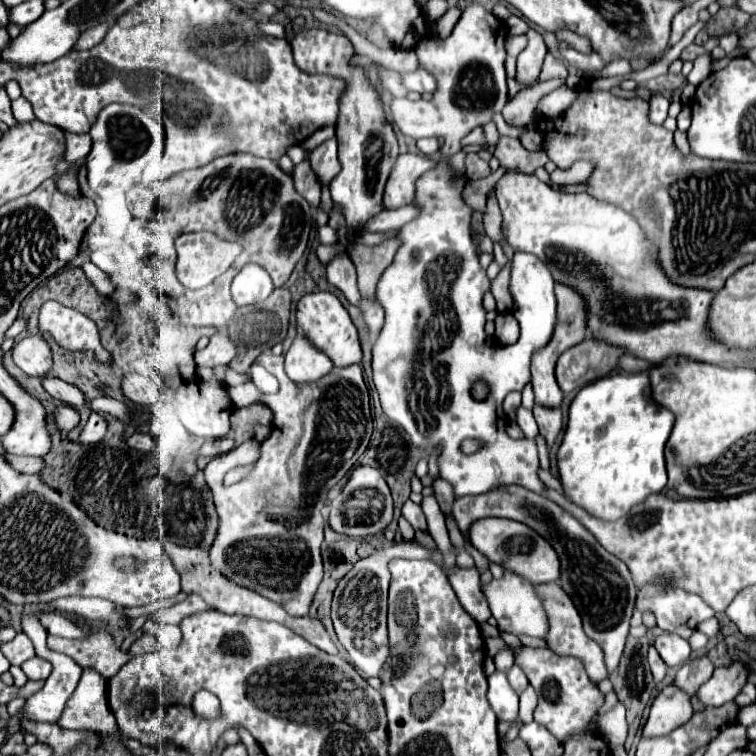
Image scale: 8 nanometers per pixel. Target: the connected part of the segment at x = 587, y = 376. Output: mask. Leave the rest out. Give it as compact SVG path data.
M585 338L577 350L579 354L561 354L555 376L557 384L563 392L571 392L575 388L587 386L593 380L607 376L619 362L625 350L617 350L617 346L605 346L605 342L593 342L593 338Z

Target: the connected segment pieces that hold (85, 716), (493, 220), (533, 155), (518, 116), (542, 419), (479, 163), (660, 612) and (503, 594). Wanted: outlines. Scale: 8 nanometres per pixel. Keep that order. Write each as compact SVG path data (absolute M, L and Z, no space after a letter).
M83 670L79 686L57 724L69 730L95 730L103 736L111 734L111 738L119 734L117 720L107 704L107 680L101 678L97 670Z
M493 190L487 194L487 210L483 214L483 226L485 226L485 232L489 234L491 240L501 238L501 212L499 212L497 198L495 198Z
M501 136L495 148L495 158L505 168L505 172L525 172L525 174L533 174L539 166L543 166L549 160L543 150L529 152L521 146L517 138L509 136Z
M555 78L555 80L547 80L547 82L539 82L535 86L529 86L529 88L523 88L519 90L509 102L507 106L503 108L503 118L509 126L527 126L537 110L537 102L553 92L555 88L563 86L565 80L563 78Z
M533 406L533 416L537 420L537 426L539 426L539 432L547 438L547 444L549 448L553 446L557 434L561 432L563 428L563 420L561 420L561 410L549 410L547 406Z
M467 154L467 162L465 162L465 166L467 166L467 176L469 176L469 180L477 180L477 178L485 178L485 176L489 176L489 164L485 162L485 160L481 160L477 154Z
M649 584L639 590L637 608L641 612L651 610L661 630L679 634L681 638L689 638L699 622L715 616L697 594L659 584Z
M505 572L501 580L493 580L491 584L483 586L483 594L487 596L489 608L497 620L497 626L501 630L507 630L511 634L529 634L535 638L543 638L547 632L547 616L543 610L543 604L539 596L533 590L533 584L513 572Z

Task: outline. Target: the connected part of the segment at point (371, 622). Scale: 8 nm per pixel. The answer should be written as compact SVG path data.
M417 542L391 544L367 558L361 558L337 584L333 596L331 618L339 642L347 648L355 666L363 672L365 678L379 676L381 666L389 658L389 640L387 640L387 588L389 588L389 568L387 564L393 558L429 558L441 566L441 552L427 552Z

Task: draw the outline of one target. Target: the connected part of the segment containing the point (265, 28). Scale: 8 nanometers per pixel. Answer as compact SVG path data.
M275 22L259 23L259 29L267 36L275 36L277 38L286 38L286 30L284 26Z

